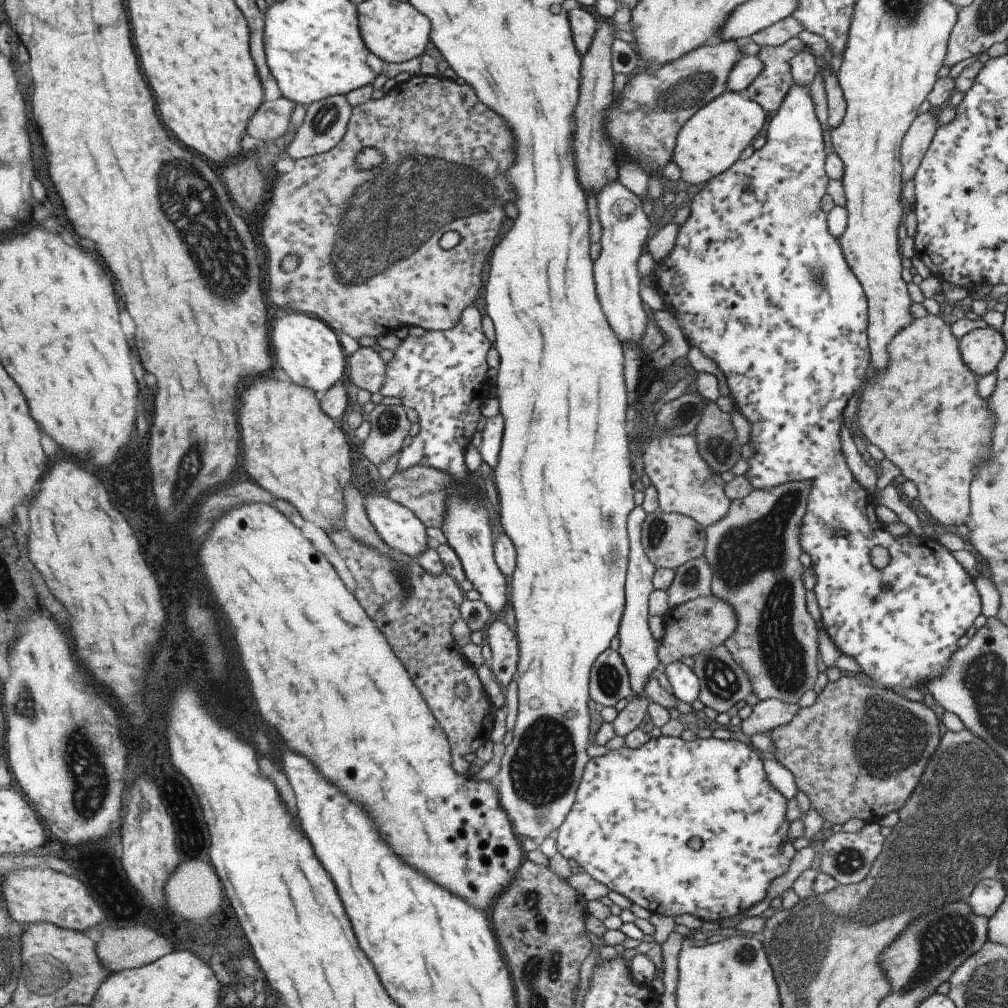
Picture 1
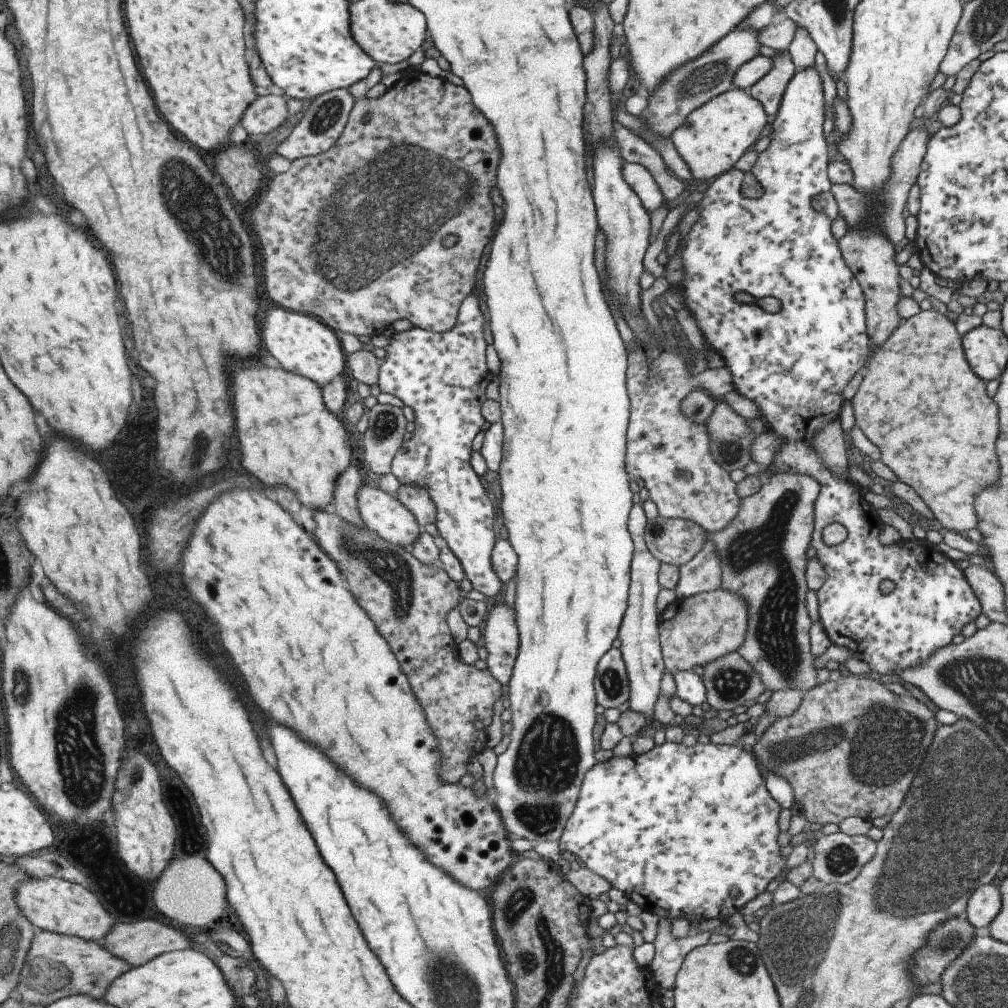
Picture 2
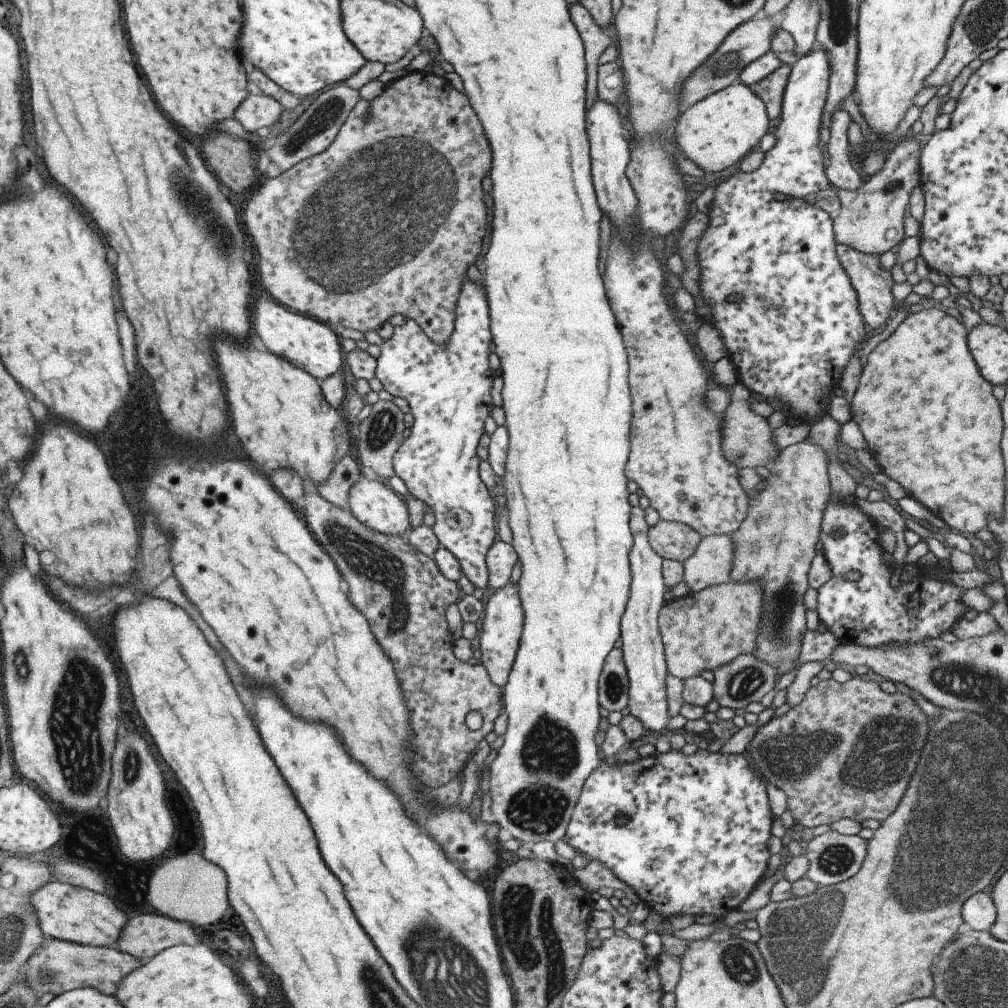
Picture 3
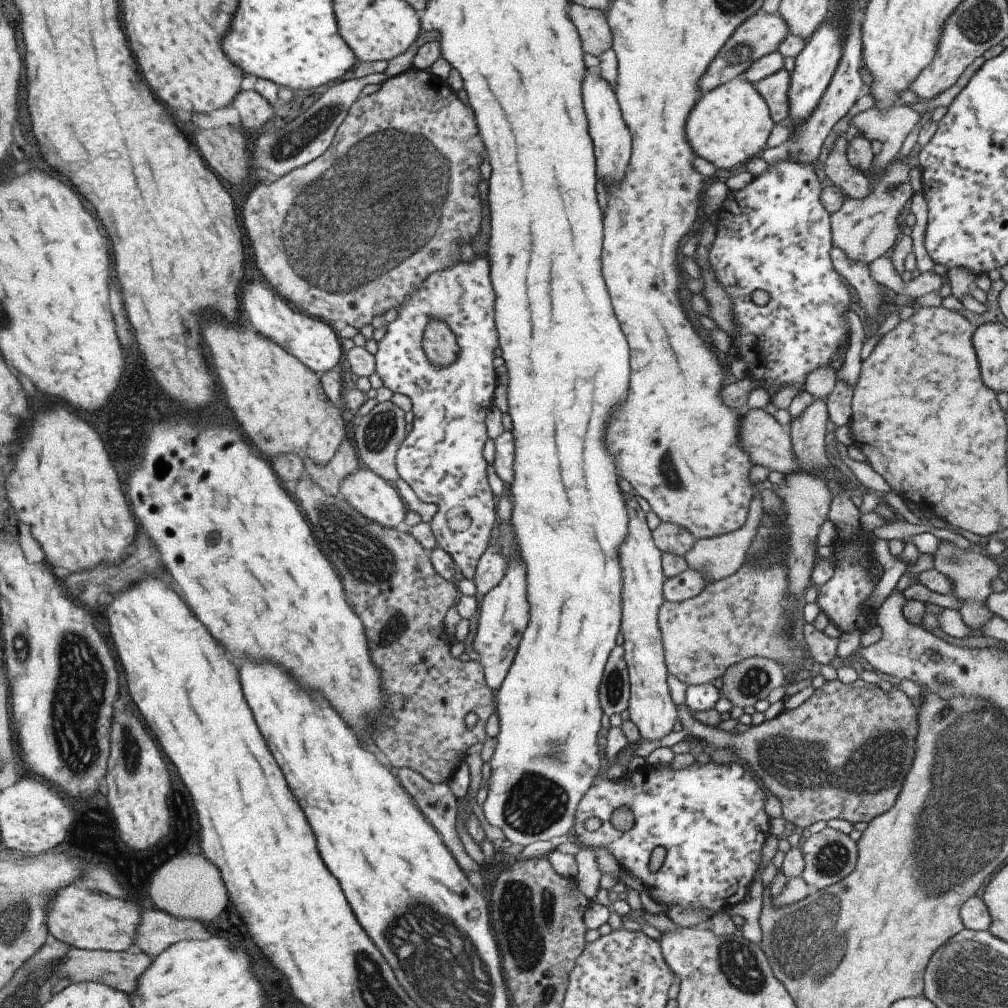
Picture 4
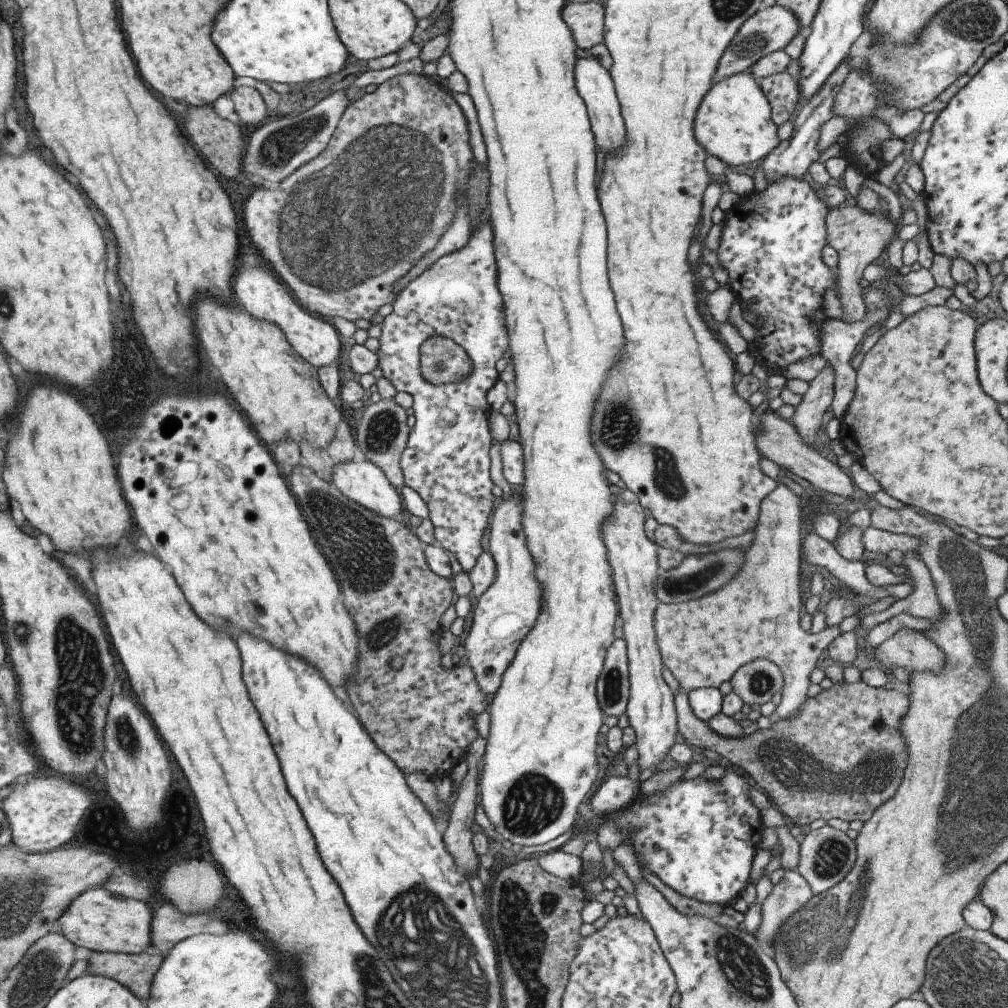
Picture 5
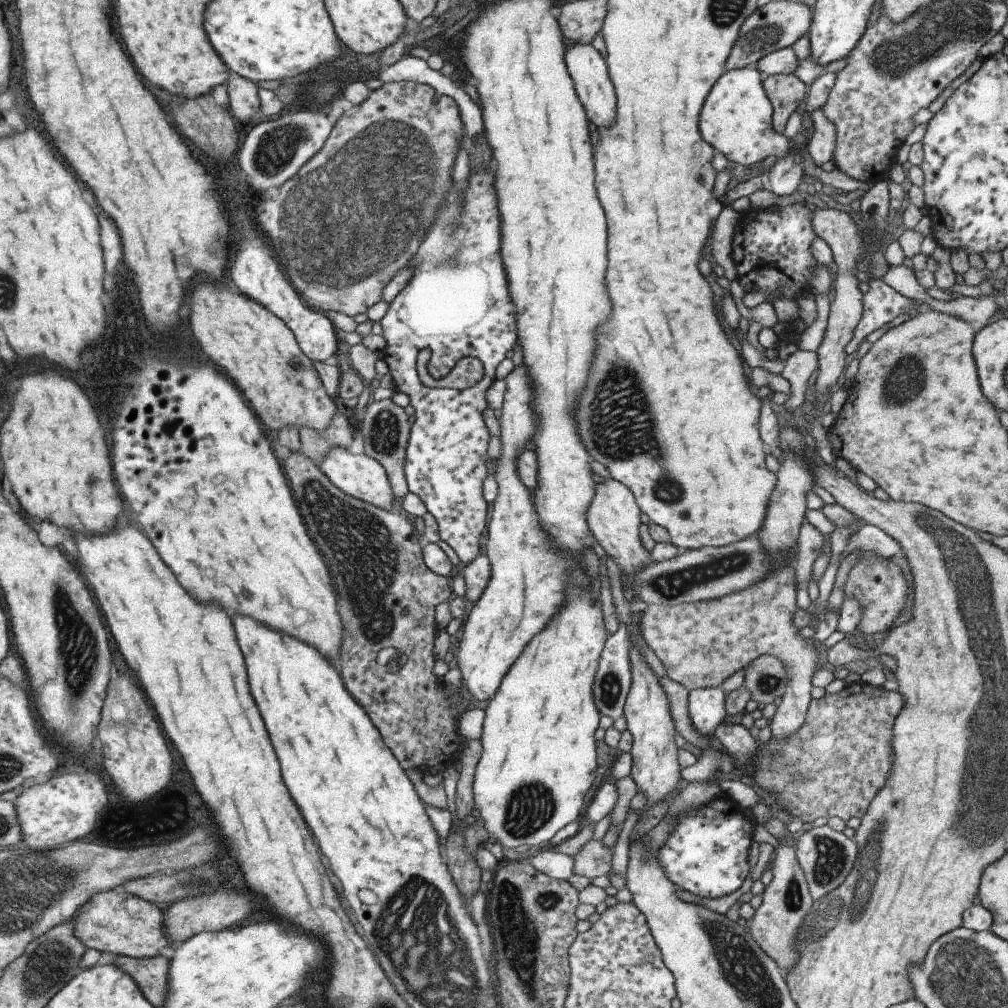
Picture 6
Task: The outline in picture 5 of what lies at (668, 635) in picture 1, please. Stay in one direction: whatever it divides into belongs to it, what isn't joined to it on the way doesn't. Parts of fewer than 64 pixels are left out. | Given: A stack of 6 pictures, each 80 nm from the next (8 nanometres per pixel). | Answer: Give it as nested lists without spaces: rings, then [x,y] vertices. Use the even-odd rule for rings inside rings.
[[[776,485],[776,487],[769,492],[769,494],[766,494],[760,502],[754,540],[744,552],[743,562],[741,563],[741,566],[739,566],[739,570],[734,571],[733,576],[724,585],[721,585],[719,588],[712,590],[707,594],[702,594],[699,598],[691,599],[685,603],[679,603],[676,605],[659,602],[656,606],[654,612],[654,633],[660,652],[662,666],[668,668],[669,672],[671,672],[673,678],[677,680],[683,691],[688,692],[699,687],[717,687],[721,682],[728,681],[730,676],[735,672],[735,669],[738,669],[741,665],[751,662],[753,658],[763,657],[764,659],[769,659],[782,672],[782,679],[784,681],[782,689],[780,690],[780,702],[774,710],[779,719],[786,719],[791,715],[794,715],[795,711],[798,711],[798,708],[803,704],[803,701],[807,700],[805,692],[807,686],[809,686],[808,676],[815,664],[824,662],[824,650],[828,647],[830,642],[833,642],[833,640],[840,635],[840,632],[838,625],[827,626],[814,634],[806,634],[799,627],[799,617],[803,614],[801,596],[799,595],[799,573],[801,570],[799,568],[799,562],[801,560],[800,548],[802,546],[803,532],[805,528],[802,522],[802,512],[803,506],[801,506],[801,500],[799,500],[798,496],[793,494],[793,492],[790,492],[785,486]]]

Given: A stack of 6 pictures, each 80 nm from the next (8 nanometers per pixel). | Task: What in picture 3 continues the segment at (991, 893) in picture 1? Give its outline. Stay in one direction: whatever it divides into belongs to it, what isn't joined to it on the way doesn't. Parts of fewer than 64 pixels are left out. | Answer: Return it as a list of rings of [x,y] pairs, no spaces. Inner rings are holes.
[[[977,891],[968,896],[962,904],[961,916],[964,928],[987,933],[995,920],[996,910],[990,893]]]

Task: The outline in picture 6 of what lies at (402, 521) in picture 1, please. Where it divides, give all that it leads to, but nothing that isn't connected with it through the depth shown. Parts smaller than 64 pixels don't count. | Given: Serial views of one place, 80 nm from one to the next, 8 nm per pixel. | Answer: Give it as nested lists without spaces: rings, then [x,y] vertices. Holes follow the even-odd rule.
[[[332,447],[317,466],[319,466],[319,470],[329,479],[329,482],[341,492],[384,511],[390,510],[395,498],[392,495],[384,468],[375,459],[369,458],[363,453],[353,456],[353,454],[350,454],[345,449]]]

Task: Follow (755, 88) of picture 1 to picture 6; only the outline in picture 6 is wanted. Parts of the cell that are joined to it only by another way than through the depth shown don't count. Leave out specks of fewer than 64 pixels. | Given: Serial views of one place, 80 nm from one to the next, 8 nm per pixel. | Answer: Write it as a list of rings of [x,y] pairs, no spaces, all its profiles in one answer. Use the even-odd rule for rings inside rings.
[[[768,75],[762,81],[762,87],[772,106],[772,125],[778,132],[782,133],[785,121],[791,112],[797,110],[803,96],[807,91],[801,81],[794,75]]]

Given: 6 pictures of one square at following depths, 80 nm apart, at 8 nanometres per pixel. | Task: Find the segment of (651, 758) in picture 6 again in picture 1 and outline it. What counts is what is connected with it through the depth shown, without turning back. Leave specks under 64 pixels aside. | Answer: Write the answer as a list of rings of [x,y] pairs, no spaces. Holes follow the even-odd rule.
[[[634,506],[627,515],[627,536],[629,536],[627,580],[625,580],[624,609],[617,631],[619,646],[616,650],[625,665],[631,695],[643,695],[644,697],[646,696],[644,684],[648,681],[657,661],[659,661],[656,654],[658,644],[651,636],[647,622],[649,616],[647,613],[647,596],[654,589],[652,576],[656,568],[647,560],[641,546],[640,530],[645,515],[646,512],[640,506]]]

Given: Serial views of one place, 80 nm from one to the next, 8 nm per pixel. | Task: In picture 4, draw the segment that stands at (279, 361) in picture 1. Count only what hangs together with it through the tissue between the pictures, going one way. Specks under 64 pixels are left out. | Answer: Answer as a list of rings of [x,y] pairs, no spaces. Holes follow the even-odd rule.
[[[251,282],[245,286],[245,292],[241,296],[241,310],[255,332],[263,334],[268,341],[282,347],[315,374],[337,368],[341,348],[336,327],[324,324],[321,319],[310,317],[293,308],[265,282]]]

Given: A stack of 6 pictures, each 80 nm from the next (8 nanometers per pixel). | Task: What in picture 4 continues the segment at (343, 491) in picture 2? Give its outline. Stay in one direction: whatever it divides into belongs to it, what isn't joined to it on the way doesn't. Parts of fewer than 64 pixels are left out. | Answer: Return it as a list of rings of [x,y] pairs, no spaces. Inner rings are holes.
[[[345,440],[340,444],[332,459],[324,467],[313,465],[305,459],[304,477],[321,487],[325,494],[332,497],[339,497],[340,482],[350,474],[359,470],[359,460],[355,458],[356,451],[352,449]]]

